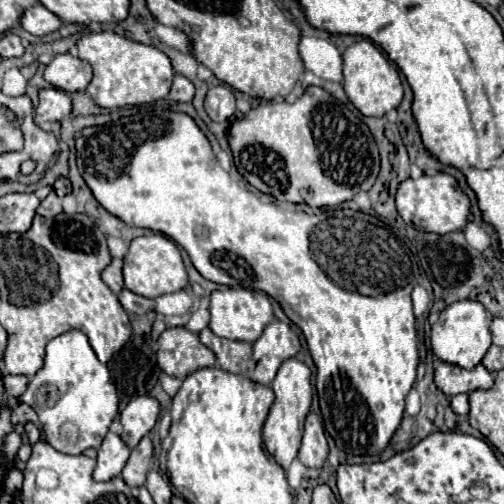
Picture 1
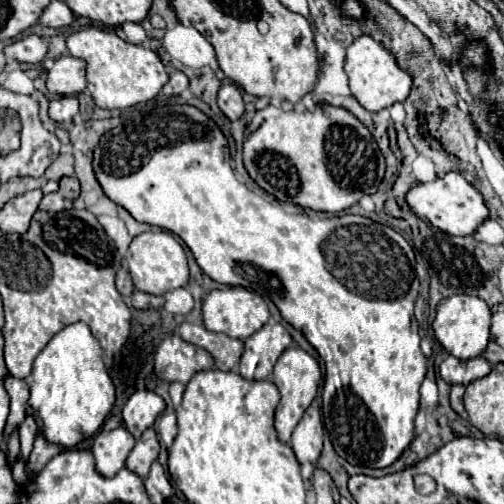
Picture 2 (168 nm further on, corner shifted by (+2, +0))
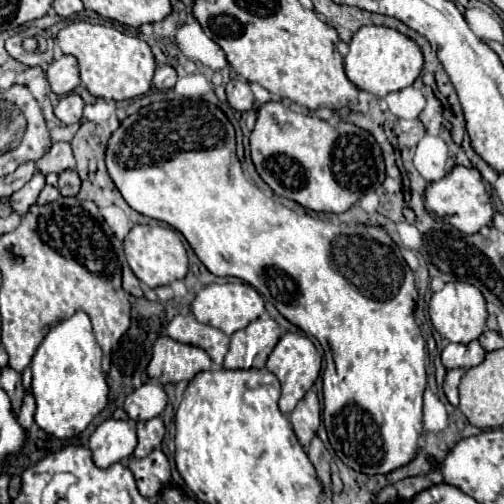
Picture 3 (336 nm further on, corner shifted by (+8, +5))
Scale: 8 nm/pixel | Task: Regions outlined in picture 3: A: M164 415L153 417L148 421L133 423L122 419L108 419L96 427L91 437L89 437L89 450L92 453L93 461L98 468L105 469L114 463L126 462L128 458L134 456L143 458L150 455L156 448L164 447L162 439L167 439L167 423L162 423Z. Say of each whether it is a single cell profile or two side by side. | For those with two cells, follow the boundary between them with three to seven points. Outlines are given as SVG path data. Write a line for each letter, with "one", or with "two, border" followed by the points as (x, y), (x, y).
A: two, border (136, 423), (137, 443), (132, 453), (133, 455)

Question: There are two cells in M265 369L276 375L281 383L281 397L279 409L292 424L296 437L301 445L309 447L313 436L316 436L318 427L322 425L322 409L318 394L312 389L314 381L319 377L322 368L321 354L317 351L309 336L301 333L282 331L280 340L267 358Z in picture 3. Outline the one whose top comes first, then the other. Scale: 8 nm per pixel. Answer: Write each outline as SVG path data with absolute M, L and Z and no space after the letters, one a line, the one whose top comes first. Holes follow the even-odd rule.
M282 331L280 340L267 358L265 369L276 375L281 383L281 397L279 409L282 413L289 414L298 401L313 387L314 381L319 377L322 368L321 354L317 351L309 336L301 333Z
M310 388L294 410L287 414L296 437L305 448L309 447L313 436L317 435L318 427L322 425L322 409L318 397L316 391Z

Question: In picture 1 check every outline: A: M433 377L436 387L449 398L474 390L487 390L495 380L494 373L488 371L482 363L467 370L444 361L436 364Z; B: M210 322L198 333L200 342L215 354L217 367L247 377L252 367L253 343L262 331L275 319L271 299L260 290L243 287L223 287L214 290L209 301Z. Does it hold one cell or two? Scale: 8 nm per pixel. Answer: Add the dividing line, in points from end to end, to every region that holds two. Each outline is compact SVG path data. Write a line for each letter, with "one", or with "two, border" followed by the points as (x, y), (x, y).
A: one
B: two, border (208, 327), (221, 337), (249, 341), (252, 344)

